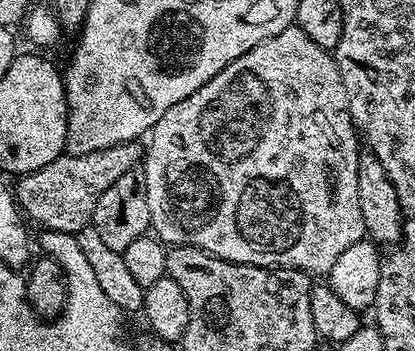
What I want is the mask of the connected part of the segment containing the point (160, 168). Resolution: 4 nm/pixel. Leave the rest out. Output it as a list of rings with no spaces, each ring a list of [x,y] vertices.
[[[296,25],[275,33],[275,37],[259,41],[255,49],[247,49],[243,57],[231,61],[198,91],[179,101],[179,105],[171,105],[171,109],[159,117],[147,142],[149,147],[147,143],[143,151],[143,170],[147,181],[149,222],[156,238],[166,245],[181,245],[188,241],[192,246],[232,263],[270,269],[294,267],[313,277],[325,277],[343,249],[349,249],[366,238],[363,212],[359,209],[359,136],[349,112],[347,89],[332,54],[326,48],[315,45],[315,41],[311,41],[311,37],[307,37],[307,33],[303,33],[303,29]]]

